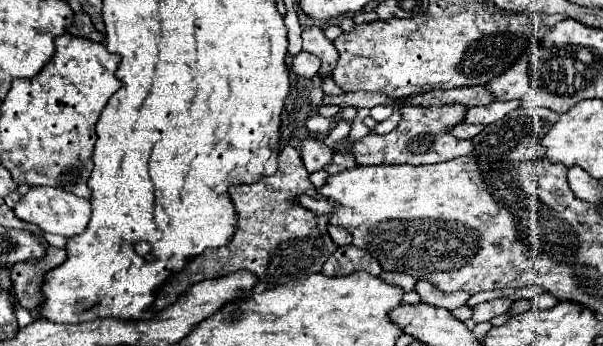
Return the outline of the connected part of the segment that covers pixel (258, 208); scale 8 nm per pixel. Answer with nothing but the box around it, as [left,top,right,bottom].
[154,145,338,311]

